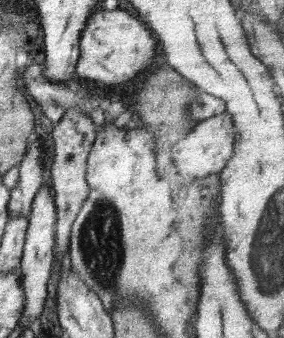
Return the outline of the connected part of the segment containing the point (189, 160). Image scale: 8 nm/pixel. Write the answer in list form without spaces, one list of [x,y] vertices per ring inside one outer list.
[[[225,112],[199,121],[189,134],[185,134],[173,148],[173,162],[179,173],[189,176],[205,176],[220,173],[234,153],[235,127],[233,115]]]

